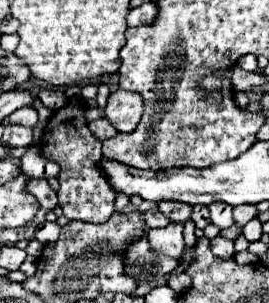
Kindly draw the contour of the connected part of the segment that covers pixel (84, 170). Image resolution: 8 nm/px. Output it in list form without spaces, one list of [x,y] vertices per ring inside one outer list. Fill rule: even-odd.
[[[71,98],[63,108],[55,110],[45,126],[41,148],[49,160],[55,160],[61,166],[61,172],[57,176],[61,188],[57,196],[65,216],[69,220],[99,224],[109,220],[109,216],[115,212],[115,190],[111,188],[105,172],[99,168],[99,162],[103,158],[101,140],[89,130],[85,110],[87,108],[77,98]]]

